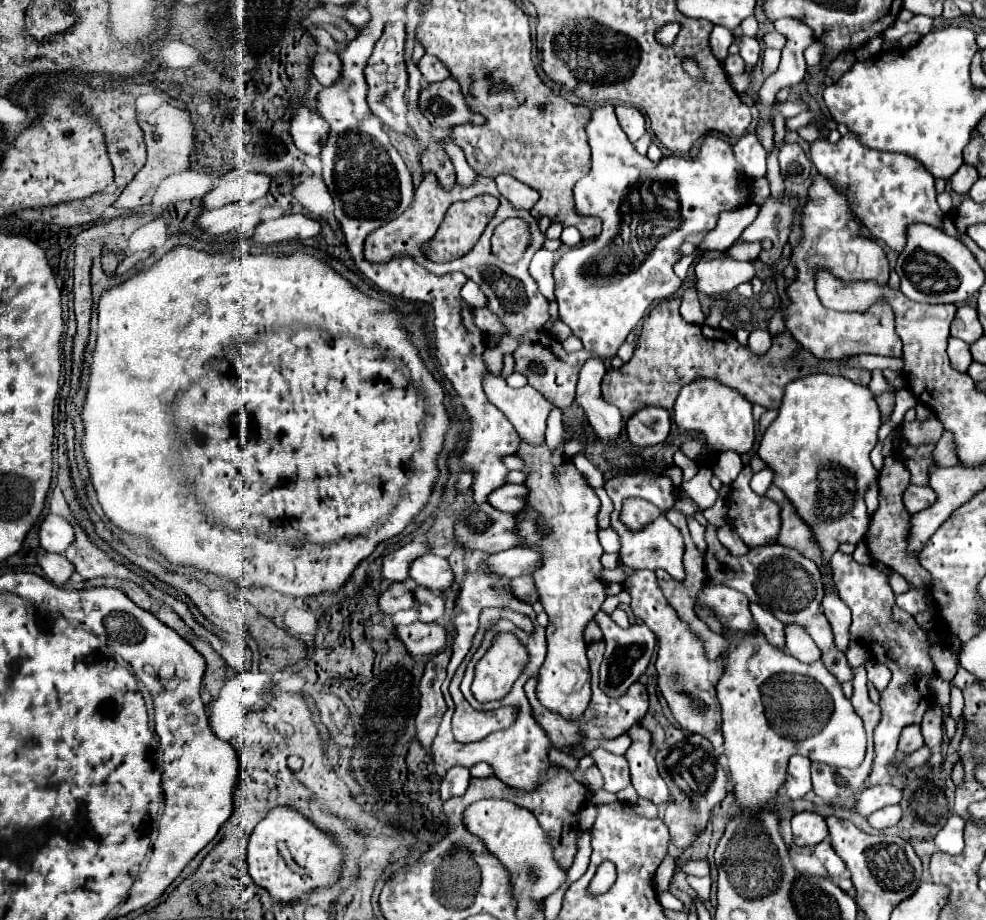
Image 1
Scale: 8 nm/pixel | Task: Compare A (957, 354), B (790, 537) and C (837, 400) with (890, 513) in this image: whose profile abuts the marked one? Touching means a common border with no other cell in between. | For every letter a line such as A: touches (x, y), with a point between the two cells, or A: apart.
A: apart
B: apart
C: touches (868, 527)

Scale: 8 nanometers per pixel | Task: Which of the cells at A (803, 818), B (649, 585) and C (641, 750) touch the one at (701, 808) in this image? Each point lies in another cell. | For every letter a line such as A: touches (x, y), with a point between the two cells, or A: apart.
A: apart
B: touches (704, 737)
C: touches (661, 776)

